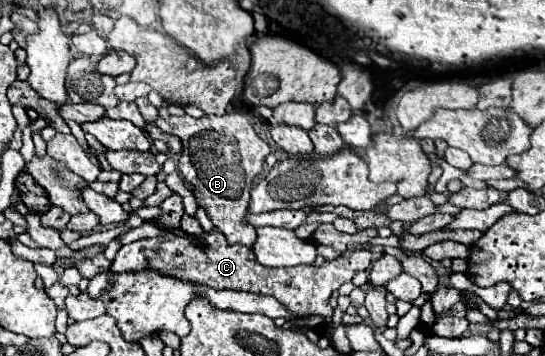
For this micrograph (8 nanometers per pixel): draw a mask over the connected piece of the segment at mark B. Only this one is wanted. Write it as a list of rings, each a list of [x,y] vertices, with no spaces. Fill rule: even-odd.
[[[227,113],[223,117],[205,115],[193,119],[189,115],[157,119],[155,125],[161,131],[173,133],[183,141],[183,153],[179,159],[179,171],[191,183],[199,207],[207,209],[215,229],[219,229],[227,243],[239,243],[251,247],[255,243],[255,227],[247,225],[247,197],[253,187],[253,177],[261,171],[269,145],[253,131],[251,123],[241,113]]]

